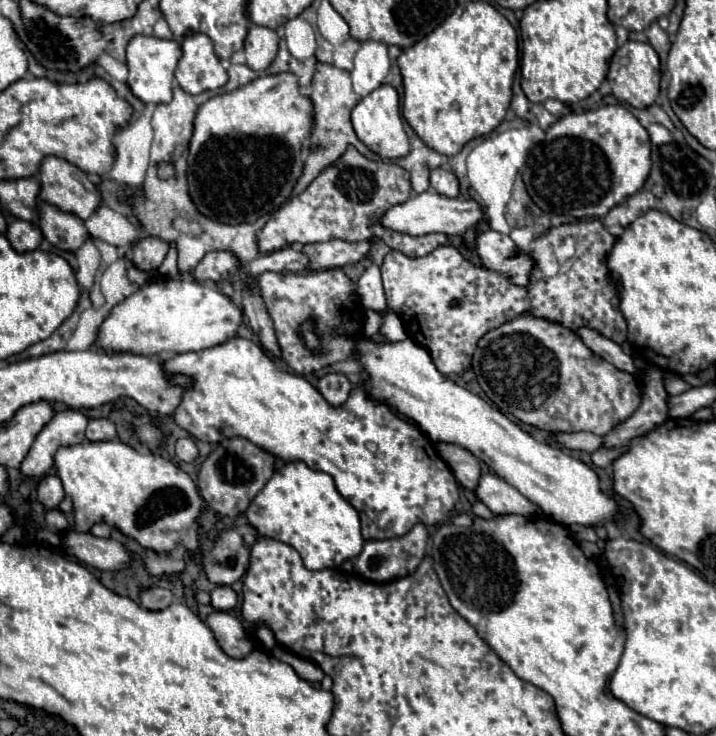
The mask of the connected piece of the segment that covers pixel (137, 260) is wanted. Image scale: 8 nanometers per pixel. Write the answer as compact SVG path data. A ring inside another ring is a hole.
M143 238L133 246L133 254L131 254L131 262L137 270L149 272L149 270L157 270L167 254L169 246L159 240L159 238Z

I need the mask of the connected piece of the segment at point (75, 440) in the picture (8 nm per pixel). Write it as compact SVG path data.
M63 410L35 438L27 458L21 464L25 476L43 476L53 466L53 456L59 446L81 444L85 440L87 416L79 410Z

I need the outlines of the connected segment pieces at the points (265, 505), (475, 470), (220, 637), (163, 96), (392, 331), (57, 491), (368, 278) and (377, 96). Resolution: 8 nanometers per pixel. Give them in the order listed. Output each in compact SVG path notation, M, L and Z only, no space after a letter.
M295 460L275 470L259 496L245 512L247 522L259 536L267 536L293 546L309 570L337 568L345 560L355 558L363 548L361 524L357 510L341 498L329 474L311 470Z
M439 444L439 456L447 462L455 478L469 490L475 490L477 478L481 476L481 464L479 460L469 454L469 450L455 446L455 444Z
M211 612L207 616L207 626L211 628L219 648L231 658L243 658L255 648L255 642L249 640L243 624L229 612Z
M133 36L127 46L127 68L129 68L129 88L143 100L153 104L165 104L173 98L173 78L175 68L181 60L181 44L177 40L163 40L157 36Z
M387 312L385 314L383 324L381 324L381 334L385 334L387 340L391 340L391 342L397 342L397 340L405 340L407 338L405 328L403 328L403 322L393 312Z
M47 474L41 478L39 486L37 486L37 500L45 506L45 508L57 508L59 502L63 500L65 492L61 486L61 480L55 474Z
M371 264L361 278L357 280L357 296L361 298L361 304L365 308L383 312L387 308L385 304L385 292L381 286L381 274L379 274L379 266Z
M389 84L379 86L369 96L361 98L361 102L353 108L351 122L353 122L357 138L369 150L379 154L381 158L401 158L411 150L409 138L407 138L407 134L403 130L403 122L401 122L401 116L399 116L399 94Z

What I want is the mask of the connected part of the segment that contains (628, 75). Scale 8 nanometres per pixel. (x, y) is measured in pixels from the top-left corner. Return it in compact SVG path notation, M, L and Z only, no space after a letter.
M633 40L625 42L613 54L611 64L609 64L609 74L607 74L607 82L611 86L613 96L619 102L625 102L633 108L647 108L655 102L655 98L659 94L659 78L661 78L659 56L653 50L653 46L645 44L645 42L633 42Z

